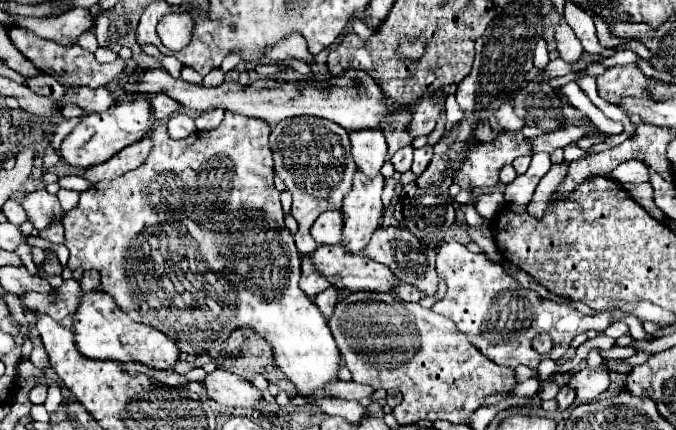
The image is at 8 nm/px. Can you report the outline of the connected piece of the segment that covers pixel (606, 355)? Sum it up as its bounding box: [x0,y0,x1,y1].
[600,346,638,360]

